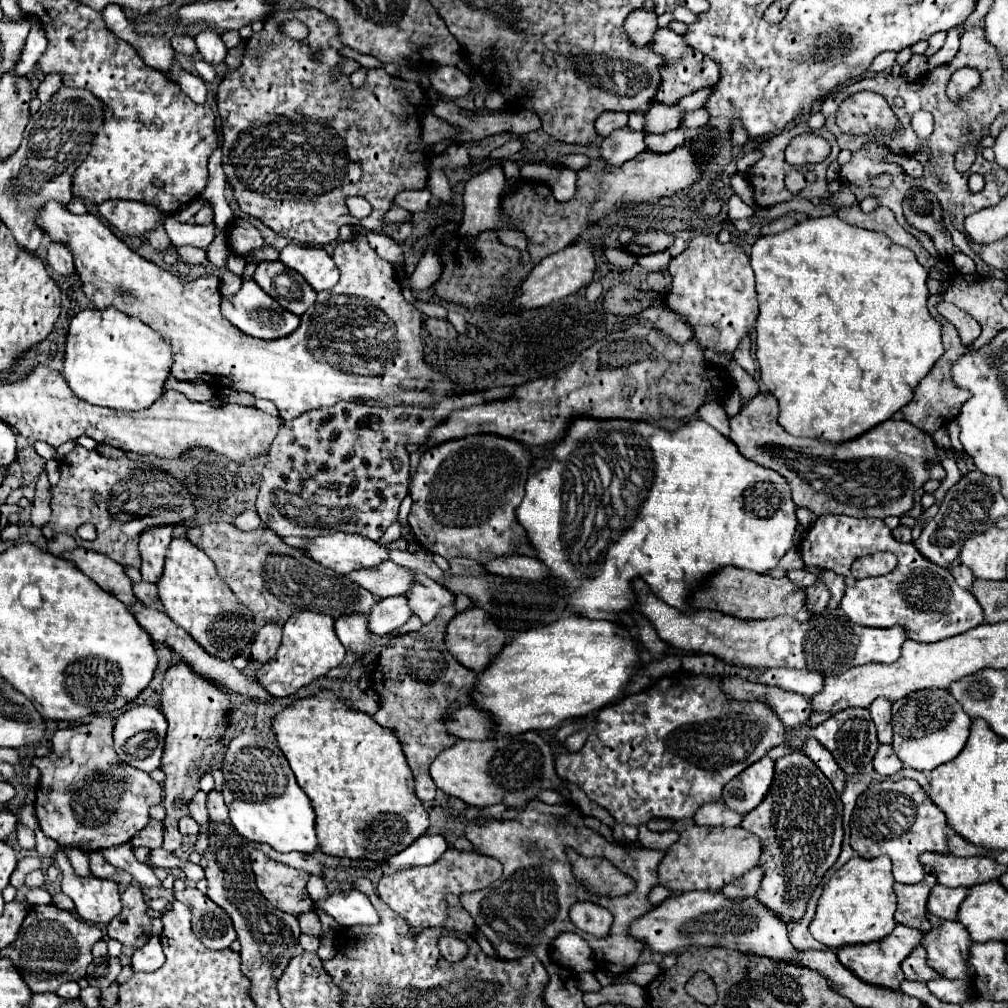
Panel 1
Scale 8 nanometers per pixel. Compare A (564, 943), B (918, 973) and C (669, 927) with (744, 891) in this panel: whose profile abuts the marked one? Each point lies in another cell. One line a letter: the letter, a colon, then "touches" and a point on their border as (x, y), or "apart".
A: apart
B: apart
C: touches (734, 898)

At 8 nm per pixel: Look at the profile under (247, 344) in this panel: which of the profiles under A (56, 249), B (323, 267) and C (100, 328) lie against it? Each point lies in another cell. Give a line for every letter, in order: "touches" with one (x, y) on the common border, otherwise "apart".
A: touches (69, 250)
B: touches (338, 276)
C: touches (147, 326)

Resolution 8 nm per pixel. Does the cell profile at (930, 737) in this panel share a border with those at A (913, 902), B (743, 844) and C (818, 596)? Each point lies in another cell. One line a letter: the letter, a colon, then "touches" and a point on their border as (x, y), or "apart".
A: apart
B: apart
C: apart

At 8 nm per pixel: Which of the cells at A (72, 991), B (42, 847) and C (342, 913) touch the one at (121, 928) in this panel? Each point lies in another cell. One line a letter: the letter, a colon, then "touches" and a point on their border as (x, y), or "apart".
A: apart
B: apart
C: apart

